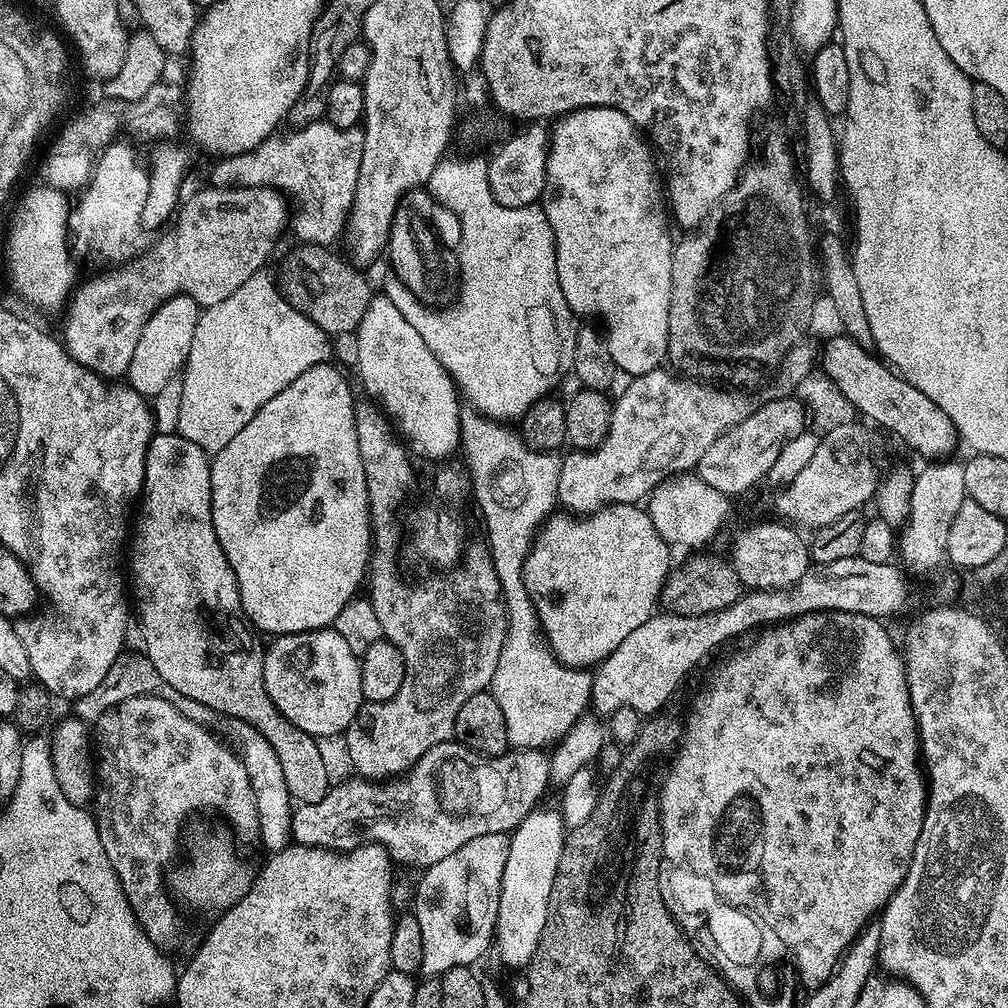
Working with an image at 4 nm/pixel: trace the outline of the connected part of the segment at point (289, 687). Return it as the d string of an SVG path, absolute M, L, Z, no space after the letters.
M332 626L275 637L264 653L266 694L298 730L317 738L347 732L366 701L362 694L360 656Z

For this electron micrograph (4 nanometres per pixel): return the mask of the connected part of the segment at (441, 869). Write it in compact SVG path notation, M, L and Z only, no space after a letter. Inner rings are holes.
M505 832L472 838L466 845L454 850L453 854L448 854L421 873L412 914L418 918L422 935L423 975L441 976L454 968L471 967L491 949L495 939L498 902L501 898L502 872L505 870L506 858L509 857L510 840L511 837Z

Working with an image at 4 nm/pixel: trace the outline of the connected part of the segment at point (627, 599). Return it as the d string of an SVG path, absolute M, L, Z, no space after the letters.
M609 504L601 508L599 512L585 515L583 518L577 518L572 514L560 515L564 516L558 516L558 514L548 516L543 521L542 527L537 531L532 542L532 549L528 552L527 558L524 559L524 585L530 594L530 602L534 606L536 617L540 620L540 630L543 632L545 641L548 647L552 649L553 654L563 664L569 664L571 668L585 669L587 666L599 665L600 661L605 660L611 652L618 650L618 646L622 646L622 642L626 642L626 638L630 638L630 634L634 634L634 630L638 630L638 626L642 626L653 616L657 611L660 592L673 561L671 562L672 556L668 553L671 552L670 545L660 537L654 522L648 517L647 511L636 504Z

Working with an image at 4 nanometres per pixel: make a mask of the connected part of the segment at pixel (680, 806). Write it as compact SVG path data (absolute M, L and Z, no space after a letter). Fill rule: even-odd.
M810 612L806 616L798 616L787 622L777 623L767 630L761 631L756 641L749 648L744 648L741 652L736 652L720 669L716 672L716 677L712 680L709 688L704 688L692 700L692 709L688 712L688 724L683 729L682 739L671 757L672 765L663 773L664 785L661 783L658 788L658 799L660 802L660 846L662 855L666 858L674 858L678 862L692 860L696 864L698 874L710 878L714 886L722 894L726 894L735 902L737 906L746 906L750 908L757 905L757 913L777 932L778 938L782 938L787 955L798 973L798 980L810 986L809 989L815 990L830 979L835 972L836 966L832 962L832 956L843 956L844 951L852 945L852 941L860 935L862 929L883 909L888 903L888 898L898 890L898 886L906 878L908 867L912 861L912 855L916 849L916 843L922 830L924 821L924 809L926 807L926 776L922 771L922 753L920 751L920 737L916 726L916 715L912 713L912 699L908 693L908 677L906 675L906 664L896 653L896 644L892 641L892 636L883 628L881 621L874 616L863 616L853 612ZM740 886L748 886L748 895L740 891Z

